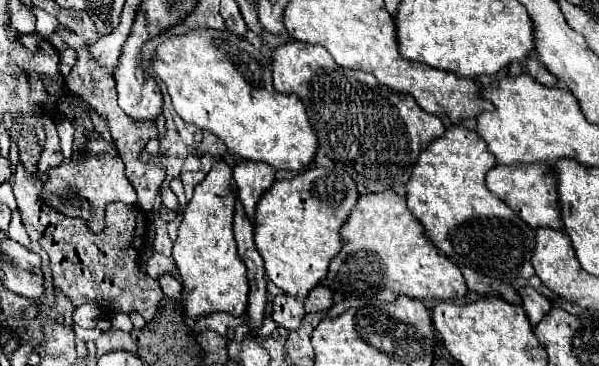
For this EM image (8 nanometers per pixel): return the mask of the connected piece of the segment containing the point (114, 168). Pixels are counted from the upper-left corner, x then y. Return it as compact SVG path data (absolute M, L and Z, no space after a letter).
M85 132L85 146L77 150L77 154L81 158L63 160L59 166L45 172L47 182L39 192L39 200L65 216L83 218L89 228L99 234L105 226L105 206L117 200L125 204L137 204L137 194L125 176L125 166L117 156L117 150L101 134Z

